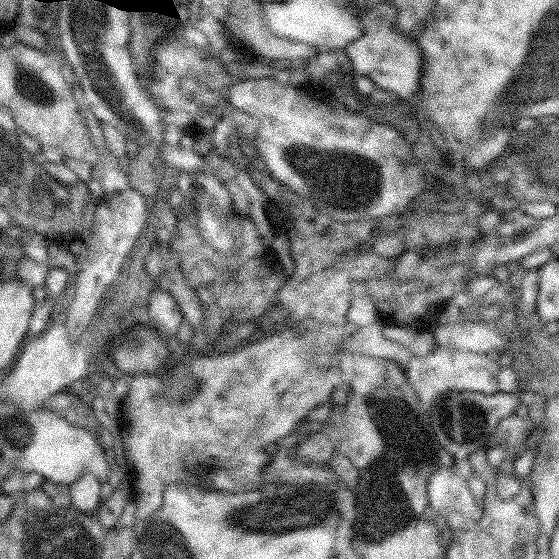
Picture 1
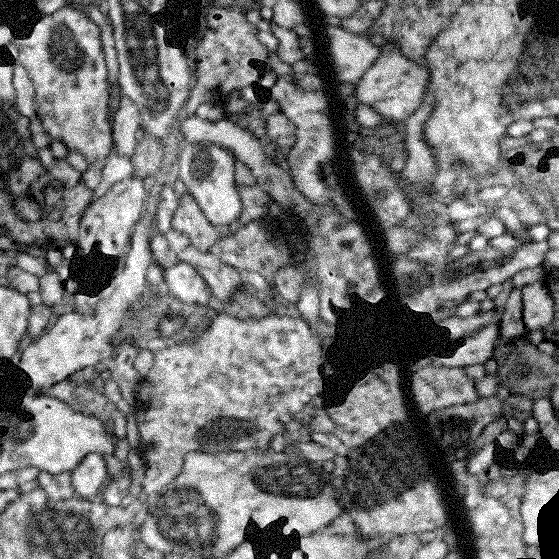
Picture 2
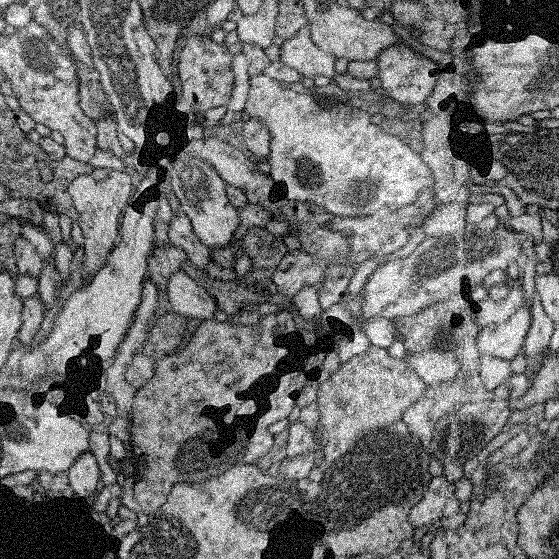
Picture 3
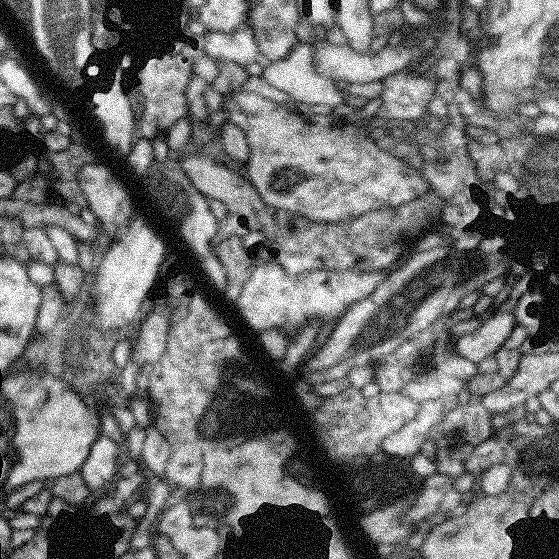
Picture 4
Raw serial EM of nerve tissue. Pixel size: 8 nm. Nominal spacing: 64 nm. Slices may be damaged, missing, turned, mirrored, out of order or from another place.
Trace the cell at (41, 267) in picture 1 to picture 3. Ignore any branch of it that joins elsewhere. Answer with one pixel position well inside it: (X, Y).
(28, 260)

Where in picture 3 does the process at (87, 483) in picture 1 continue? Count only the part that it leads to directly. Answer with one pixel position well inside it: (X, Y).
(84, 474)

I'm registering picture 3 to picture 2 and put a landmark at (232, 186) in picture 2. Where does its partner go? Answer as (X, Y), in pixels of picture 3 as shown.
(221, 202)

